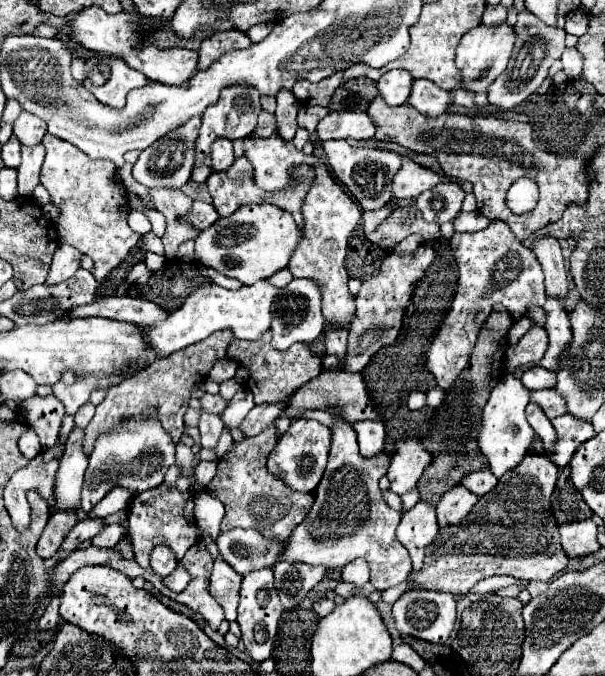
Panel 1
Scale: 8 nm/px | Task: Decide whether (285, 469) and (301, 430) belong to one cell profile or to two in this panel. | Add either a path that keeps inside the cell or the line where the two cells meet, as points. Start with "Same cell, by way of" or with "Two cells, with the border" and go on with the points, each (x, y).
Same cell, by way of (294, 450)

